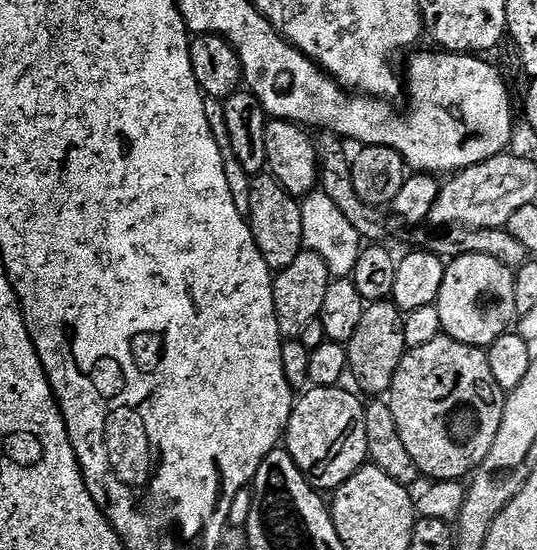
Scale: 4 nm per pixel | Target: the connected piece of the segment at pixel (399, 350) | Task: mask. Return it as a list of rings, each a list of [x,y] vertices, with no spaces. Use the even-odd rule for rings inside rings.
[[[392,300],[368,304],[355,335],[347,342],[347,364],[351,379],[371,397],[386,394],[408,347],[405,343],[404,314]]]

